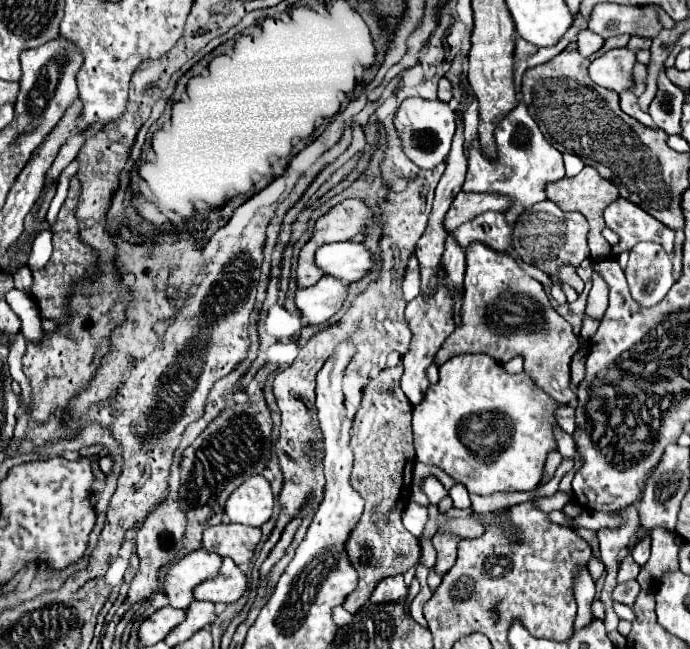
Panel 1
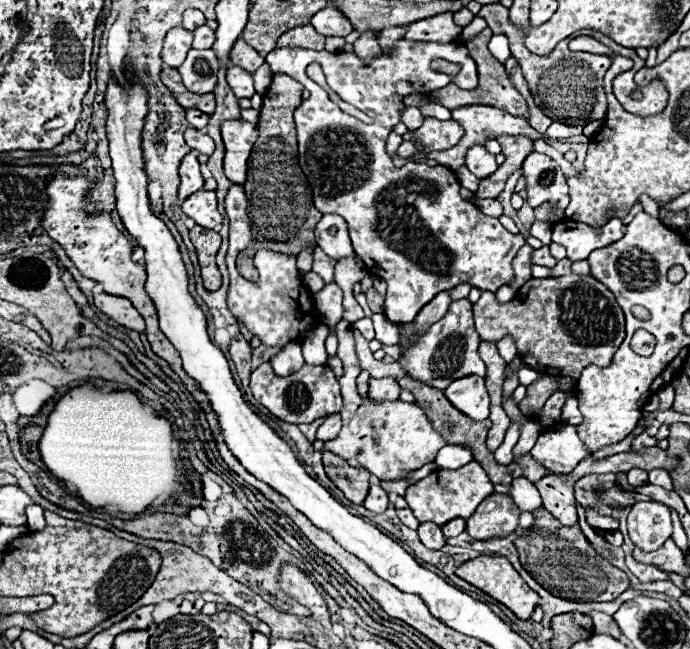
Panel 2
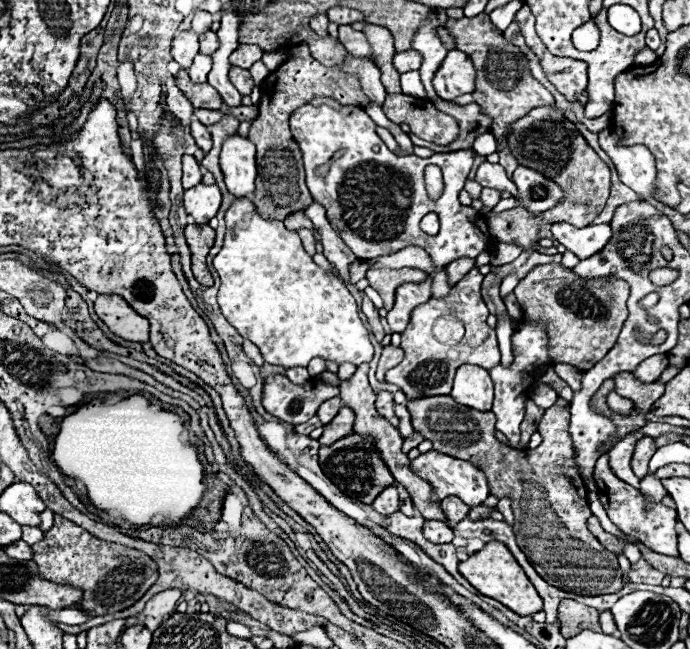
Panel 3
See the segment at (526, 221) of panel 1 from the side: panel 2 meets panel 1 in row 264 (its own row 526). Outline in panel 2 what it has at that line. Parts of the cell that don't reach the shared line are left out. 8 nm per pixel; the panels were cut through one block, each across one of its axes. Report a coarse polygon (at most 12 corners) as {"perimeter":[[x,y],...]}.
{"perimeter":[[546,510],[516,540],[520,564],[572,602],[610,602],[626,572]]}

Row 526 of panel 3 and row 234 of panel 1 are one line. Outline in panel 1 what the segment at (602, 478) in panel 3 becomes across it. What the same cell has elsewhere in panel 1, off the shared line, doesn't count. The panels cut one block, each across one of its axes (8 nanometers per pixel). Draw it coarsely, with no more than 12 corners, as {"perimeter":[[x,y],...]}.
{"perimeter":[[618,198],[604,210],[620,236],[614,256],[638,242],[658,242],[668,254],[674,230]]}

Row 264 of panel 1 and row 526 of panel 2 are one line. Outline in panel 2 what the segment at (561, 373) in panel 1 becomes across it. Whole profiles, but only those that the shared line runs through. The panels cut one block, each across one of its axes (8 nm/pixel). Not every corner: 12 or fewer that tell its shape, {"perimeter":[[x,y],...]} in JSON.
{"perimeter":[[508,494],[484,498],[466,520],[474,540],[504,538],[522,510]]}

